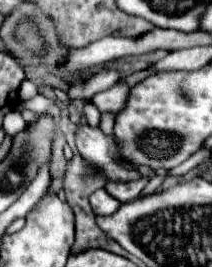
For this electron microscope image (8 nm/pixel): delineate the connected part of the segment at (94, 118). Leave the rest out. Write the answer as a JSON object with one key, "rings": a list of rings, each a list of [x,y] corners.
{"rings":[[[91,100],[84,102],[83,114],[87,120],[88,125],[92,127],[99,125],[101,115],[97,107],[93,105],[93,102]]]}

